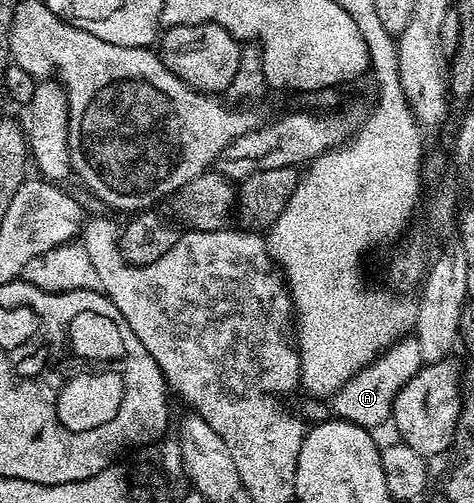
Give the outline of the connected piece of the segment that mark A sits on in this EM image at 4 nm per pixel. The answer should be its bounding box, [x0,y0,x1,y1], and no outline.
[333,336,424,429]

